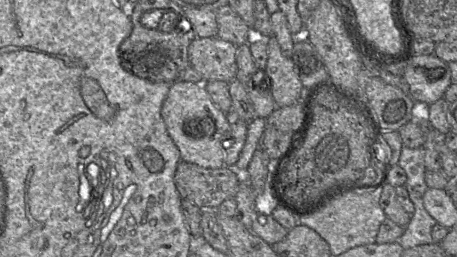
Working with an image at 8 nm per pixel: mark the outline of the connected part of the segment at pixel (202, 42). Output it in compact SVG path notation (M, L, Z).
M196 37L189 45L188 58L204 81L225 81L236 79L237 47L219 37Z

